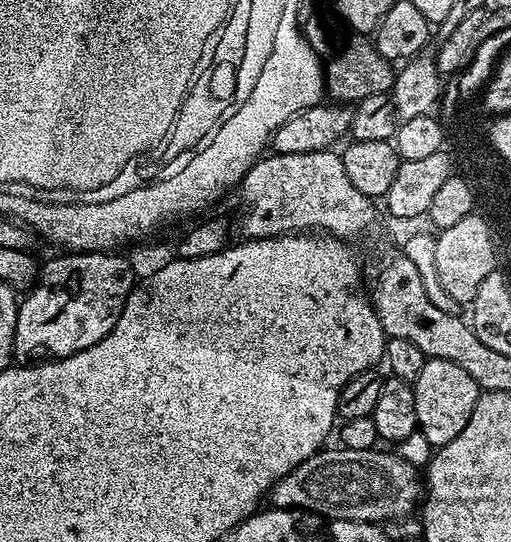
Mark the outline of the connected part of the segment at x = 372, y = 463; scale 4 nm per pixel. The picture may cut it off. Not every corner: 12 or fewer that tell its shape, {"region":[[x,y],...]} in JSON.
{"region":[[328,447],[272,486],[276,508],[379,524],[416,511],[398,454]]}

